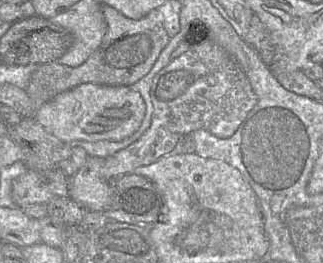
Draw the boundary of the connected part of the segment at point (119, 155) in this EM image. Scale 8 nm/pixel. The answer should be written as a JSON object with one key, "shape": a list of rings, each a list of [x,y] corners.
{"shape":[[[207,37],[198,41],[154,76],[150,90],[153,104],[150,127],[138,140],[105,158],[102,179],[112,181],[172,154],[180,140],[197,130],[229,138],[257,104],[257,95],[247,75],[229,52]]]}

